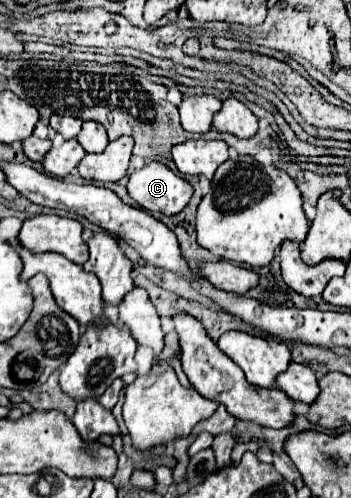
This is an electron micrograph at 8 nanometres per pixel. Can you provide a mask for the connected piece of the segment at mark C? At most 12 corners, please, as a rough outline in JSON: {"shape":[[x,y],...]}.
{"shape":[[159,161],[129,175],[145,211],[177,215],[193,187]]}

